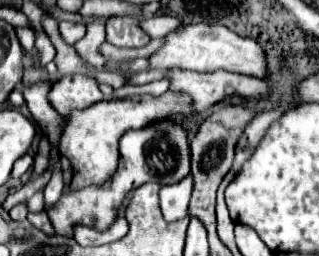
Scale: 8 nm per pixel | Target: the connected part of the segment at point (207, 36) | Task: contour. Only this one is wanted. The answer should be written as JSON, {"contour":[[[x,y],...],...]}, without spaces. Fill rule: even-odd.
{"contour":[[[205,22],[178,26],[174,32],[166,34],[162,48],[150,56],[150,64],[152,64],[152,72],[136,76],[134,80],[130,80],[130,84],[148,84],[148,82],[160,80],[168,68],[176,68],[176,66],[184,70],[196,70],[196,72],[210,72],[210,70],[222,68],[228,72],[240,72],[240,74],[256,76],[256,78],[264,78],[266,74],[264,50],[258,46],[256,40],[242,38],[222,24],[206,24]]]}

